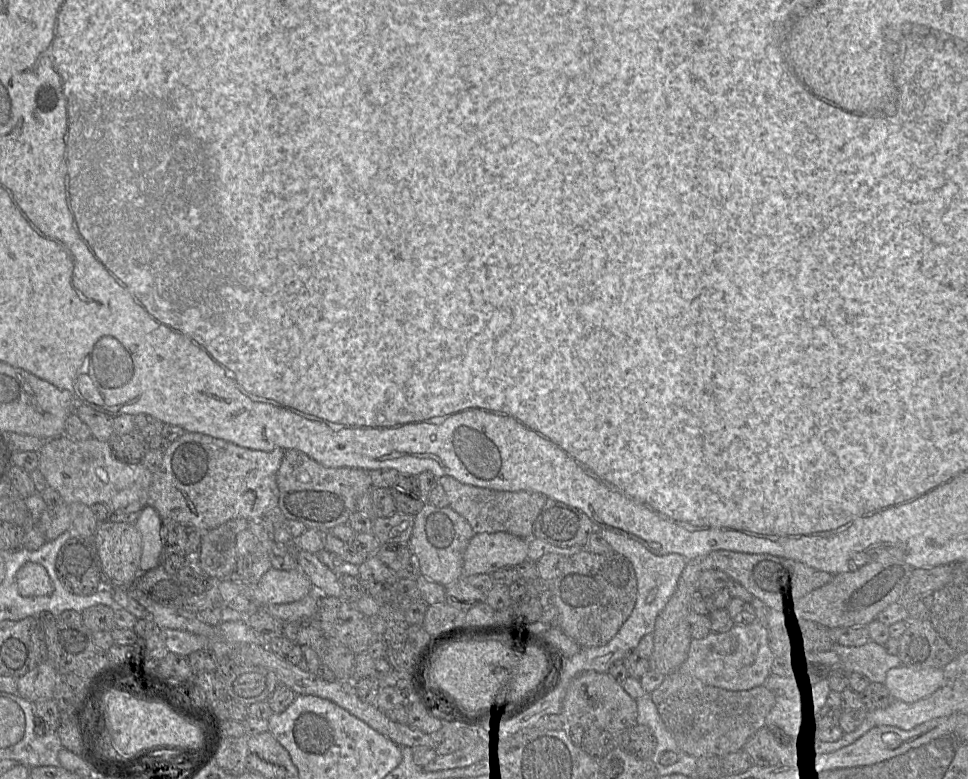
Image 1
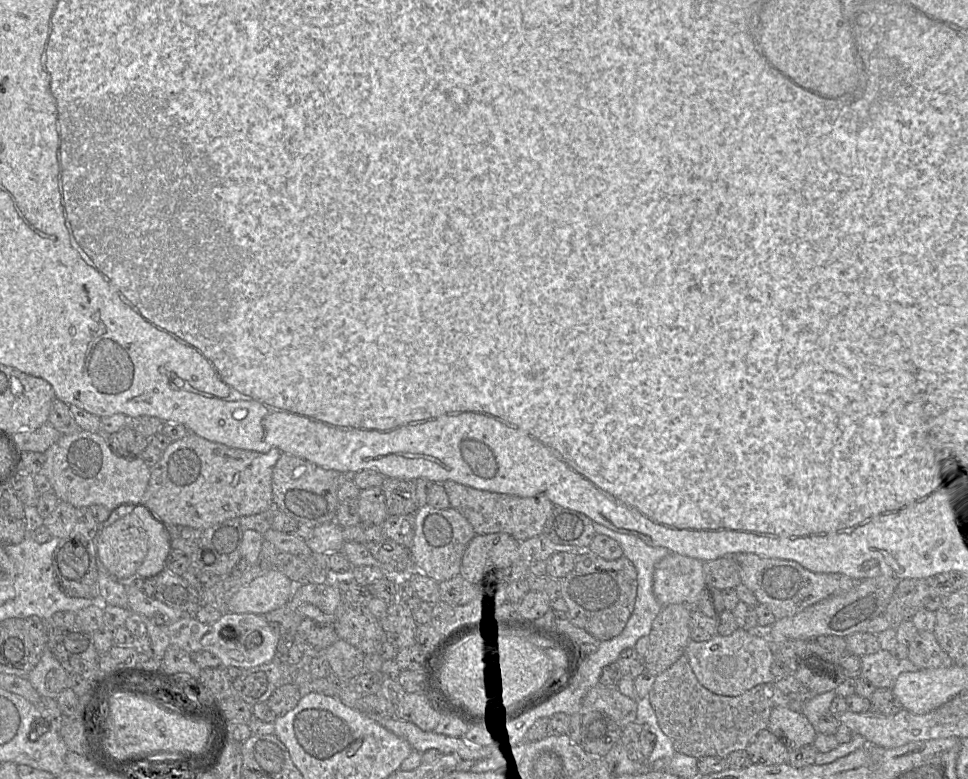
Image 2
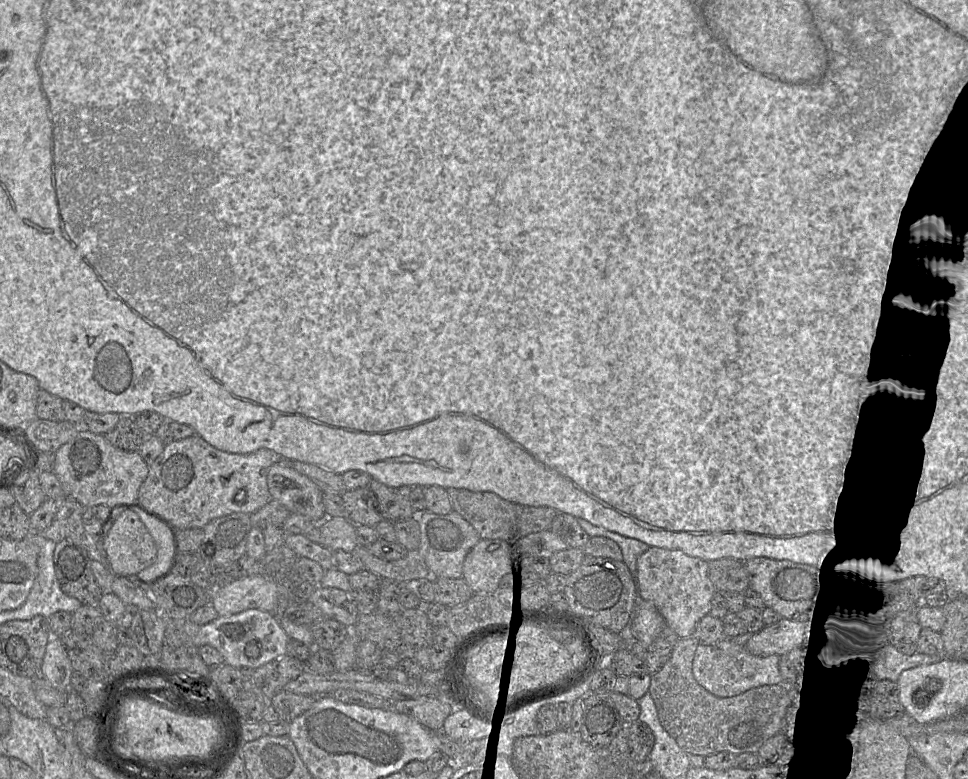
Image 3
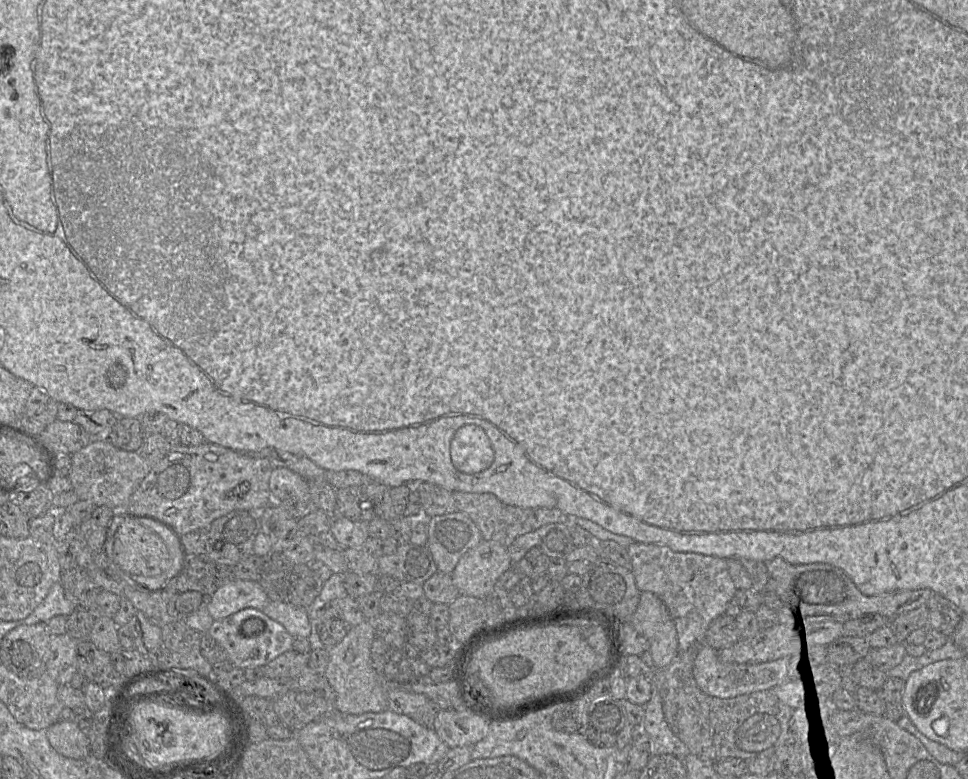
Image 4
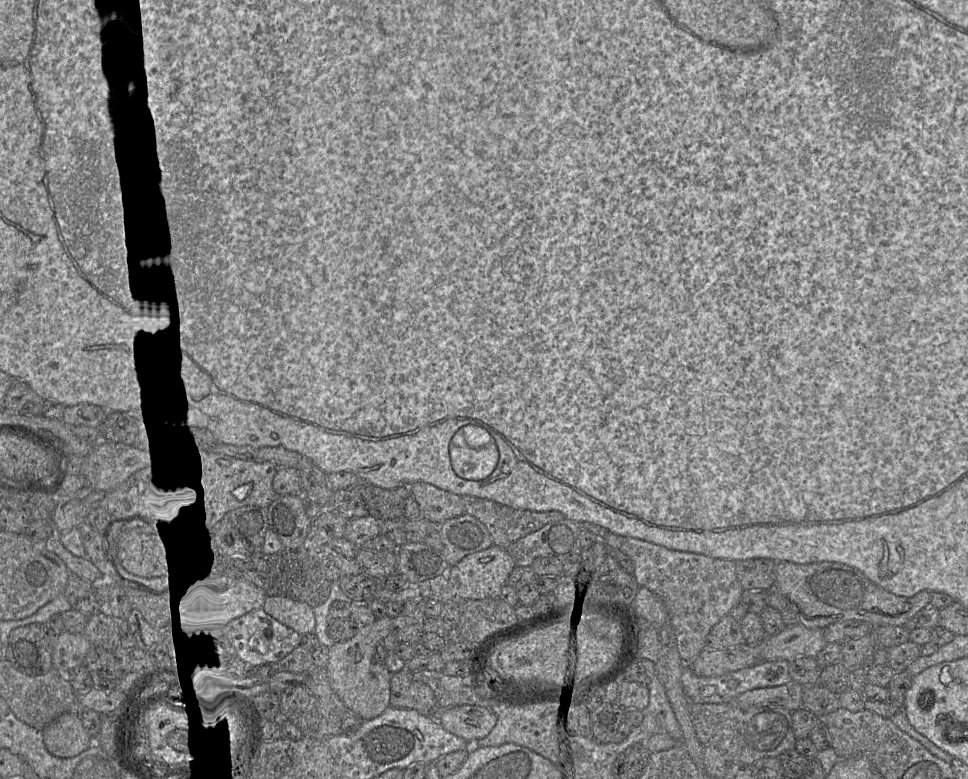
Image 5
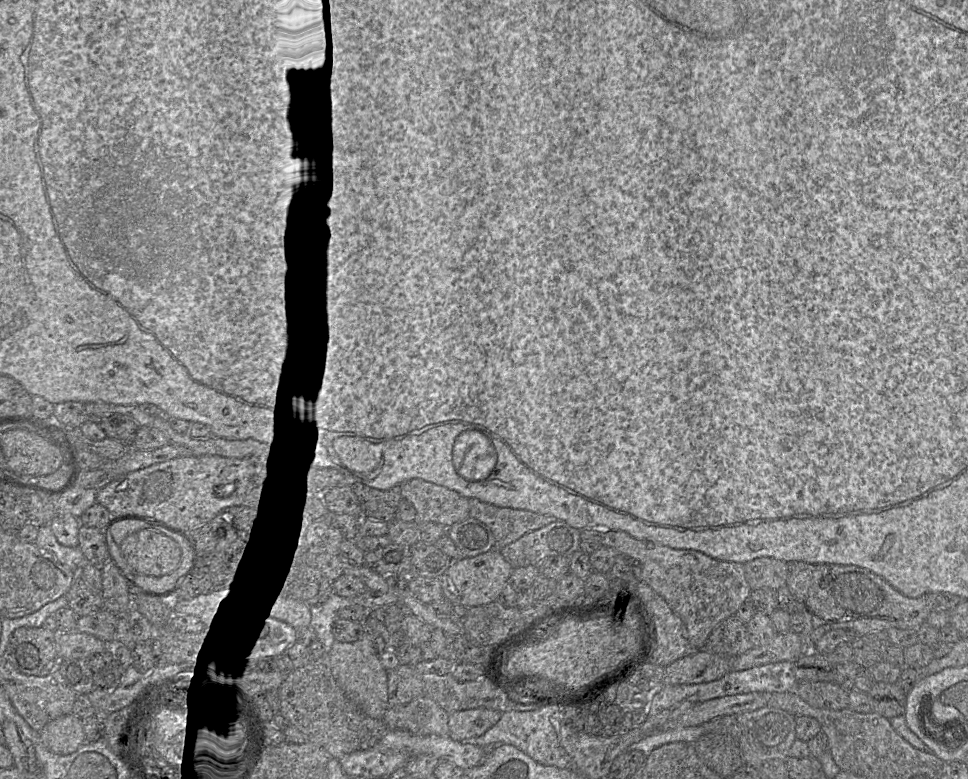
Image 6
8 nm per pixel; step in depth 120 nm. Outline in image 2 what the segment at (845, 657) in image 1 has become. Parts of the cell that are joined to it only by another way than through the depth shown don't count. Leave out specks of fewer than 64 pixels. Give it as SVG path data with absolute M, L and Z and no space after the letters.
M880 649L874 654L863 655L861 658L861 675L868 679L876 688L892 688L902 672L919 670L908 658L897 659L891 652Z

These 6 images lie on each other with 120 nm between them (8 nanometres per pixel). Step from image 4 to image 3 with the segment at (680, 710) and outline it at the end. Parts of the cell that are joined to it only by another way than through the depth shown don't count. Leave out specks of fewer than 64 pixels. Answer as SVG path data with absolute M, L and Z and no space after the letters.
M690 636L679 638L668 661L655 674L651 675L649 693L657 708L663 728L688 754L707 757L719 752L757 753L766 740L780 733L783 713L790 708L787 686L783 684L763 685L752 688L738 696L717 697L698 684L693 675L693 660L699 641Z

